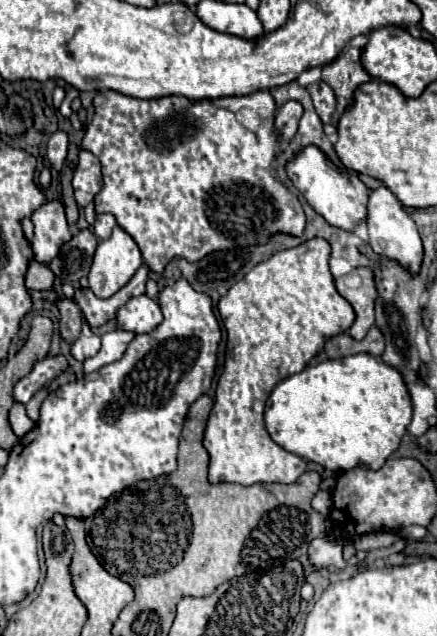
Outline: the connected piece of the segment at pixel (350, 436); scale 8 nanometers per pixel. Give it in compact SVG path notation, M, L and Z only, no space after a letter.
M357 353L357 355L349 355L349 357L327 359L327 361L319 363L319 365L309 365L309 367L305 367L301 373L295 373L295 375L291 375L291 377L283 379L283 381L273 389L273 393L269 395L264 410L265 427L267 427L271 439L273 439L277 445L281 445L285 451L295 453L295 455L299 455L299 457L303 457L303 459L307 459L307 461L315 461L315 463L319 463L319 465L323 465L325 469L335 471L335 473L337 473L337 471L349 471L349 469L359 467L359 465L369 467L369 469L379 469L379 467L383 467L383 463L387 461L387 457L399 447L401 437L405 435L407 425L411 423L411 417L413 417L413 405L411 405L411 397L409 397L407 385L405 385L405 381L403 381L403 375L401 375L395 367L387 365L387 363L381 361L381 359L375 359L375 357L369 355L369 353Z

